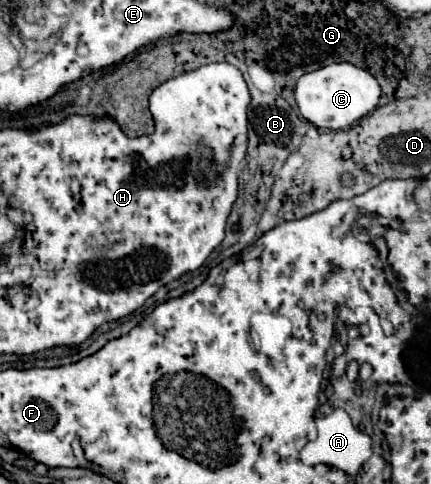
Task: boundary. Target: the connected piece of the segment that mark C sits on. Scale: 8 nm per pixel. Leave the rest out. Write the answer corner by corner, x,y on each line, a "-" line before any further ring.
332,63
326,67
320,67
316,71
304,73
296,83
296,103
300,109
300,115
308,119
312,125
322,129
348,129
368,113
372,113
378,105
378,99
382,95
382,89
374,75
370,75
366,69
360,69
352,63

